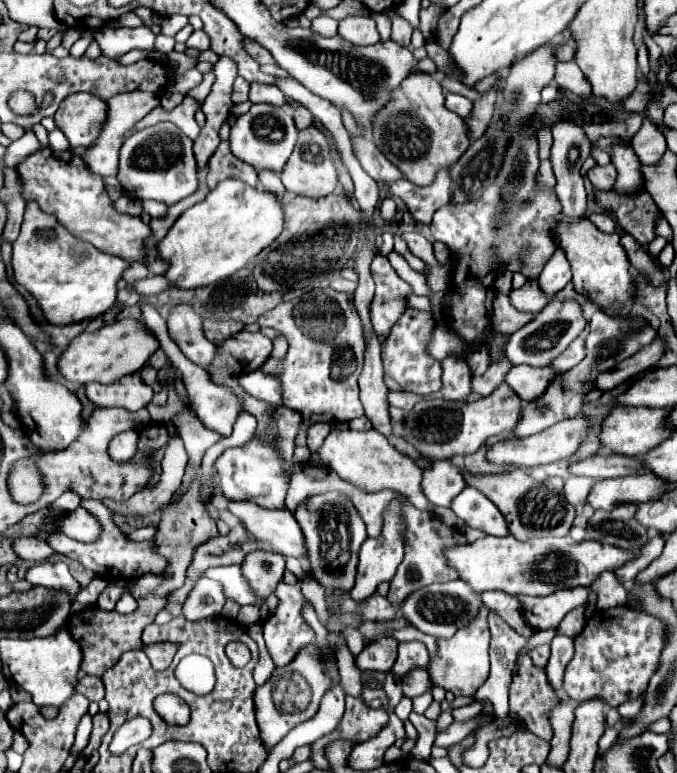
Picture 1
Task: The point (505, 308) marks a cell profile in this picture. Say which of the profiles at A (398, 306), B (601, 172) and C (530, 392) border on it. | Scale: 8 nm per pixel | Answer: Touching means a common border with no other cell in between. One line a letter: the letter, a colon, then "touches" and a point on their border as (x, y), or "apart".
A: apart
B: apart
C: apart

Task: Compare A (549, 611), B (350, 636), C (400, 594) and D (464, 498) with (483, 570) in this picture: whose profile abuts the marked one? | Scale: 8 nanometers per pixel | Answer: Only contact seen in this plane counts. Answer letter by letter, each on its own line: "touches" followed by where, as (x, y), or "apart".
A: touches (552, 592)
B: apart
C: touches (447, 560)
D: touches (496, 535)

